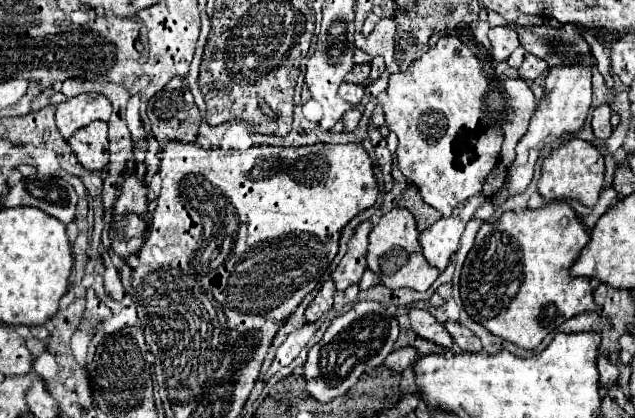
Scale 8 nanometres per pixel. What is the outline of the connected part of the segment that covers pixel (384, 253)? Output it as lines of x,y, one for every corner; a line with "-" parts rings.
394,207
372,227
368,235
368,253
366,263
368,269
378,277
378,281
390,289
410,287
416,291
426,291
438,277
438,269
430,267
422,255
422,247
418,243
418,229
414,217
408,209

